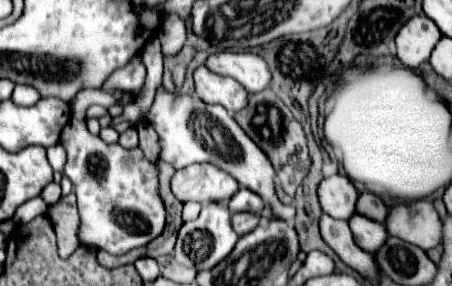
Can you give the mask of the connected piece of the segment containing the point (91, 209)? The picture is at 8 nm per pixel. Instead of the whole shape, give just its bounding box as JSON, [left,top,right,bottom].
[59,118,167,256]

